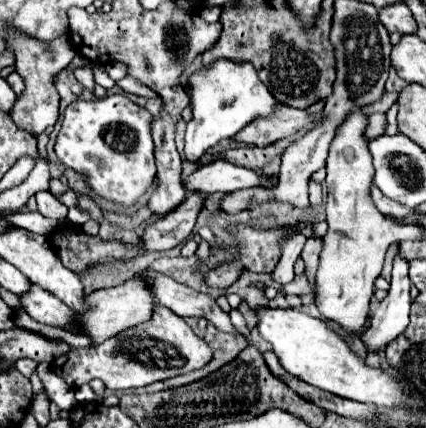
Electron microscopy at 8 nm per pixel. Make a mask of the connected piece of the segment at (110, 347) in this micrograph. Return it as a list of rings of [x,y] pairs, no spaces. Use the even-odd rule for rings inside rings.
[[[157,307],[153,319],[149,319],[147,323],[127,329],[97,347],[71,349],[55,359],[51,363],[51,369],[69,387],[81,387],[91,379],[101,379],[107,389],[133,389],[201,369],[211,359],[213,353],[209,345],[193,333],[183,317],[175,315],[167,307]]]

